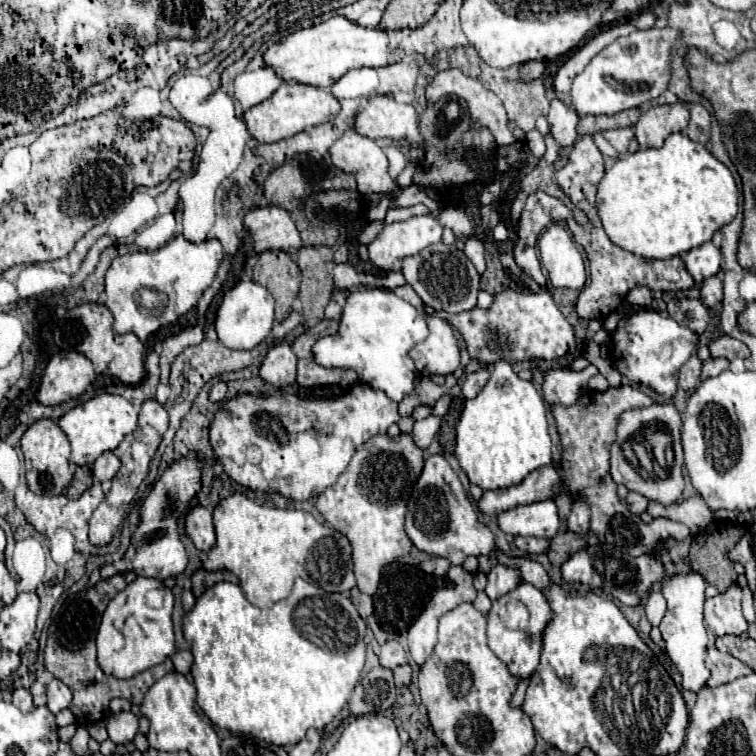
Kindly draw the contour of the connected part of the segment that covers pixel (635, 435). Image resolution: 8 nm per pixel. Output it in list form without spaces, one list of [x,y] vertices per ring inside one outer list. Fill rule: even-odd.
[[[652,404],[648,408],[620,414],[616,424],[616,440],[610,448],[612,480],[662,506],[676,504],[684,490],[680,426],[680,412],[674,404]]]

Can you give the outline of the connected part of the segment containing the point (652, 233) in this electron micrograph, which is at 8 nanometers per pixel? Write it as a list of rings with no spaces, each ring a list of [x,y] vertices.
[[[670,134],[662,148],[638,150],[618,158],[616,164],[606,170],[598,184],[596,210],[606,236],[622,250],[642,258],[672,258],[712,240],[712,234],[736,216],[738,198],[739,191],[730,170],[718,162],[704,144],[690,140],[686,134]]]

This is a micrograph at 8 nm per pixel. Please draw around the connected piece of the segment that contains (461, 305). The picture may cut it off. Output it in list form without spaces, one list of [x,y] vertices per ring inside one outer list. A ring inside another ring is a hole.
[[[436,244],[424,248],[420,254],[404,258],[402,274],[406,282],[414,288],[414,292],[424,300],[426,306],[436,308],[436,300],[442,300],[442,310],[456,314],[464,310],[472,310],[476,306],[476,294],[480,284],[480,274],[472,266],[472,262],[466,258],[462,250],[458,250],[454,244]]]

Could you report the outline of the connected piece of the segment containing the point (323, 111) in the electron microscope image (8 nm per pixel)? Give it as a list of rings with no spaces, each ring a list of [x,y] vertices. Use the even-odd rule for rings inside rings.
[[[284,82],[268,100],[246,110],[242,118],[254,140],[258,140],[262,144],[270,144],[270,142],[278,142],[282,138],[290,138],[290,136],[302,132],[306,126],[324,124],[324,122],[332,120],[338,114],[338,110],[340,110],[340,104],[328,90],[298,84],[298,82]]]

